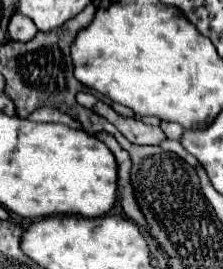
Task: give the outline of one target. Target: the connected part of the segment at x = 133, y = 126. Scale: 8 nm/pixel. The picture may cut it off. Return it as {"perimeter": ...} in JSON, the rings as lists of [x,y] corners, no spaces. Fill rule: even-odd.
{"perimeter":[[[77,93],[77,101],[83,107],[93,109],[95,113],[99,113],[101,117],[105,117],[109,123],[113,123],[121,135],[125,135],[131,143],[135,145],[159,145],[165,139],[165,133],[161,131],[161,127],[153,127],[153,125],[145,125],[139,119],[131,119],[131,117],[121,117],[119,113],[115,113],[109,105],[105,105],[103,101],[99,101],[97,97],[93,97],[91,93]]]}

